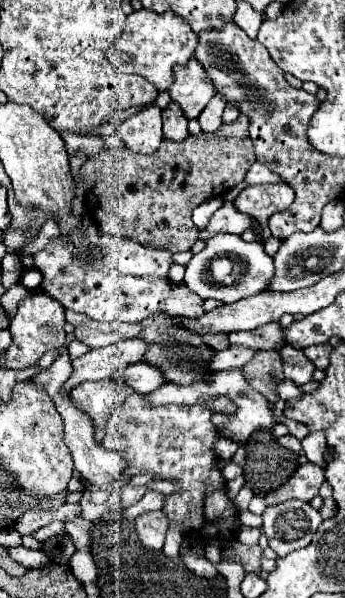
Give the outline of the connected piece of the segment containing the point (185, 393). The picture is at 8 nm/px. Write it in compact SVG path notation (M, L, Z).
M230 368L230 370L220 370L210 374L208 380L200 380L200 382L192 382L190 386L180 386L174 382L166 382L164 386L160 386L158 390L146 394L146 402L148 406L156 408L156 406L166 406L166 404L178 404L178 406L194 406L198 402L212 402L220 396L226 396L234 402L236 412L234 414L222 414L222 412L214 412L212 414L212 424L218 430L220 436L244 446L250 438L252 432L256 430L272 430L276 420L272 414L272 404L266 396L262 396L260 392L256 392L248 380L242 374L242 368Z

